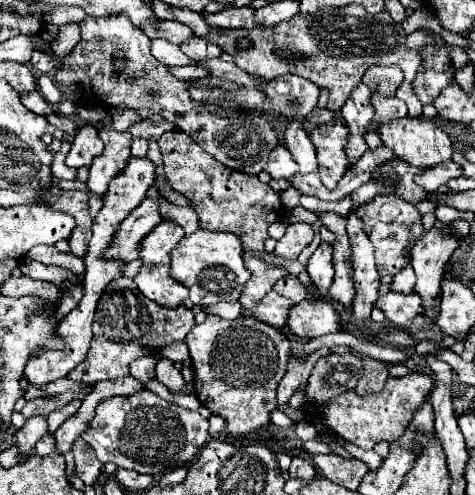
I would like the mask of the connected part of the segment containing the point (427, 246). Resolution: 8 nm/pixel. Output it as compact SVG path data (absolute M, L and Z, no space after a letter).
M438 229L426 231L418 243L412 247L410 263L416 273L414 293L422 297L424 307L434 307L440 303L440 281L444 277L444 265L458 247L458 239L442 237Z

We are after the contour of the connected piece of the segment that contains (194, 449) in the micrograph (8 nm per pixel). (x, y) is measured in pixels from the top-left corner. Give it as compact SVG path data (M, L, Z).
M140 389L132 397L110 397L102 401L80 437L94 449L100 463L116 463L138 473L162 475L194 461L208 441L208 419L198 411L174 405L148 389Z

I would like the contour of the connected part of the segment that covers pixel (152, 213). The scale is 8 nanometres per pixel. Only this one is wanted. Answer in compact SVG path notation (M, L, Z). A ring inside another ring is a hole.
M144 199L120 225L120 233L116 233L116 245L104 253L104 257L120 257L124 263L138 259L138 243L162 221L158 203L152 199Z

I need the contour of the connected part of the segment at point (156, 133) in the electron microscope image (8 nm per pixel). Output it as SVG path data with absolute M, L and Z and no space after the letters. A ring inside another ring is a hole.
M144 119L144 121L140 121L138 125L134 125L134 127L130 127L128 129L128 133L132 135L132 137L144 137L144 139L158 139L162 133L166 133L166 131L174 131L176 129L176 125L170 125L168 121L158 121L158 123L154 123L154 121L150 121L150 119Z

